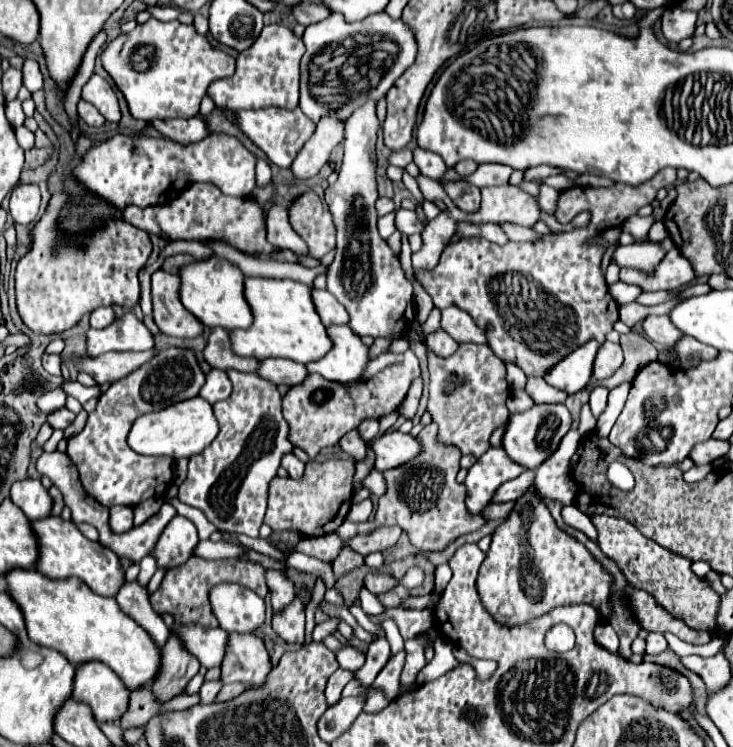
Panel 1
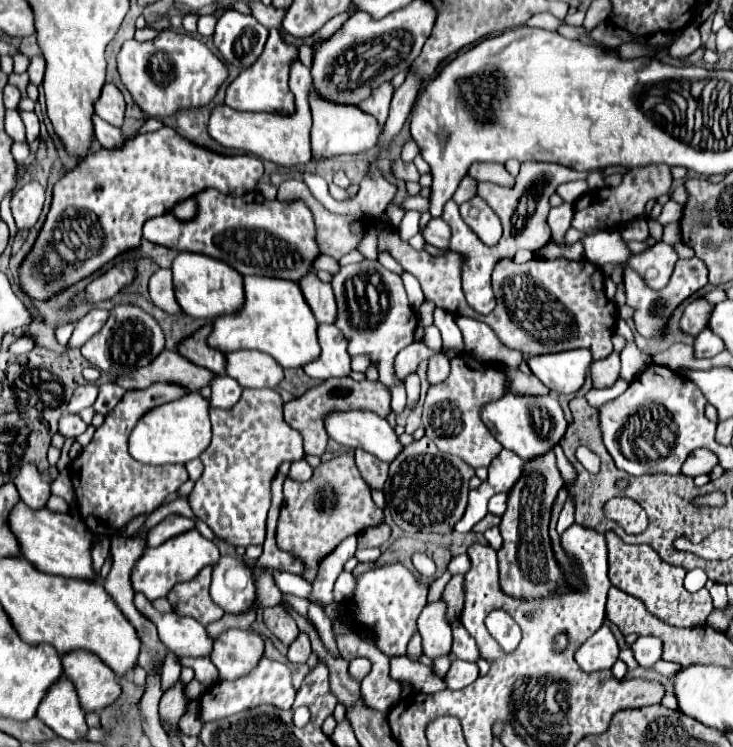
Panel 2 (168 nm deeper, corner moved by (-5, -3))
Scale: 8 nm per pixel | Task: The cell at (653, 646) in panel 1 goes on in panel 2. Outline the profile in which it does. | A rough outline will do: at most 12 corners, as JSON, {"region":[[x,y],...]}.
{"region":[[638,637],[630,645],[640,667],[660,661],[662,641]]}

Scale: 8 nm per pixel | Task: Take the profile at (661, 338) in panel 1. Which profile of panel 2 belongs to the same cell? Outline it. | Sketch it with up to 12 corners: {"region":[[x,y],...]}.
{"region":[[694,299],[682,315],[682,329],[696,337],[708,327],[712,303]]}

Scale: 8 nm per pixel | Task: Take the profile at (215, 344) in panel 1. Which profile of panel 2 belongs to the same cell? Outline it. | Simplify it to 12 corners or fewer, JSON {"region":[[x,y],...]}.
{"region":[[202,325],[178,343],[178,353],[214,375],[226,371],[224,355],[206,345]]}

